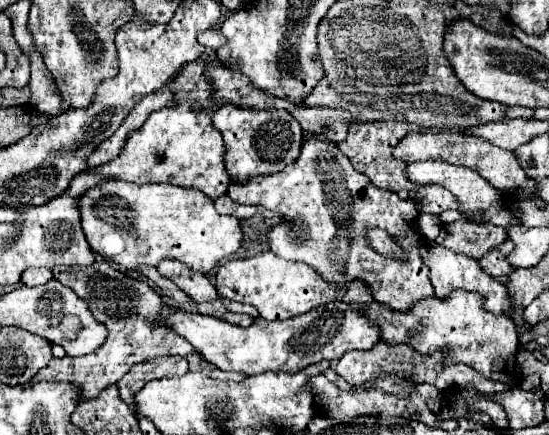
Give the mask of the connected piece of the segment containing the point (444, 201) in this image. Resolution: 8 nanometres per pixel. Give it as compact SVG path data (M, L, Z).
M426 185L412 199L416 201L416 207L420 213L440 215L446 209L460 209L460 203L454 199L454 195L448 193L448 189L444 189L440 185Z

